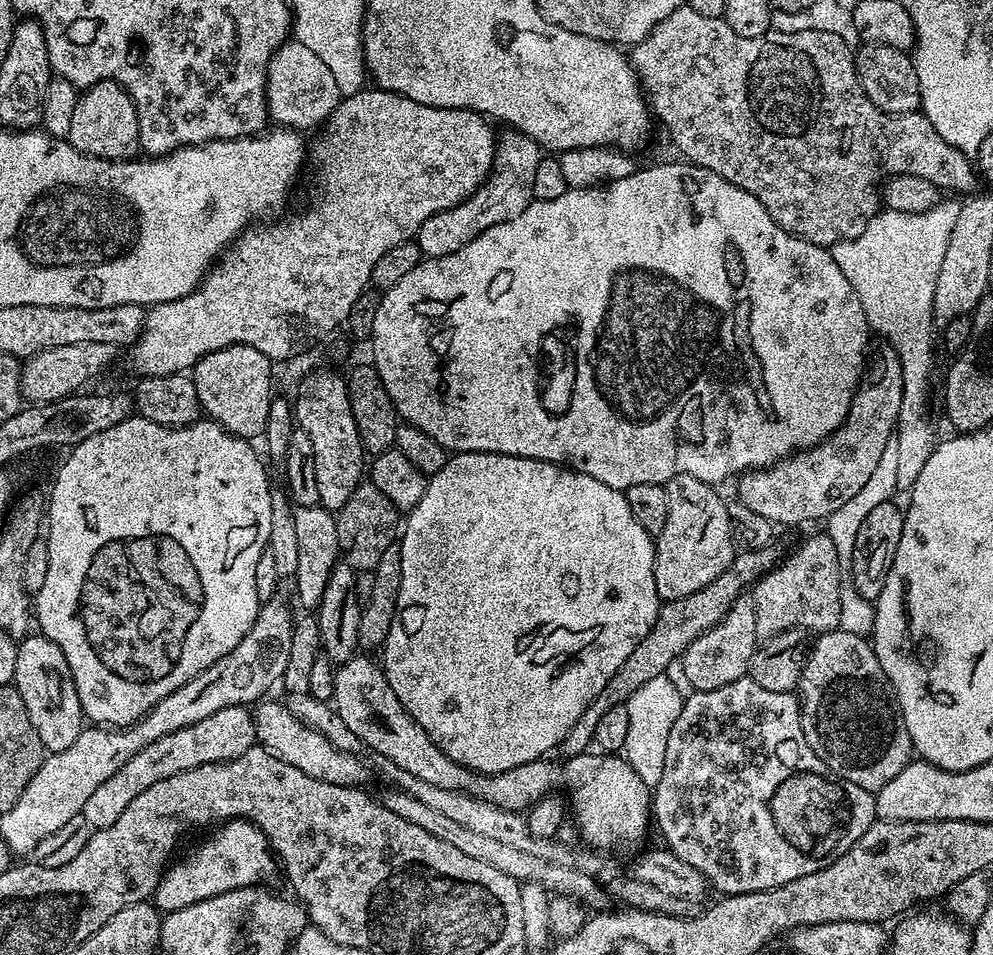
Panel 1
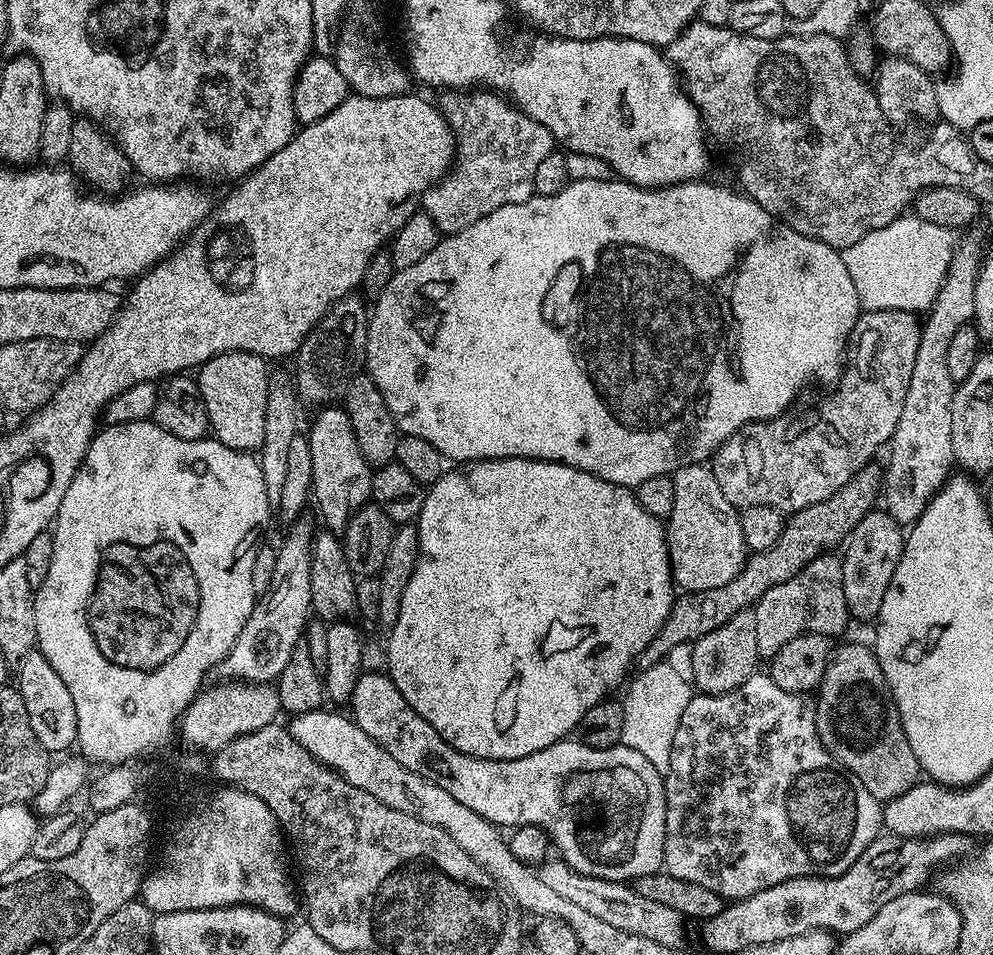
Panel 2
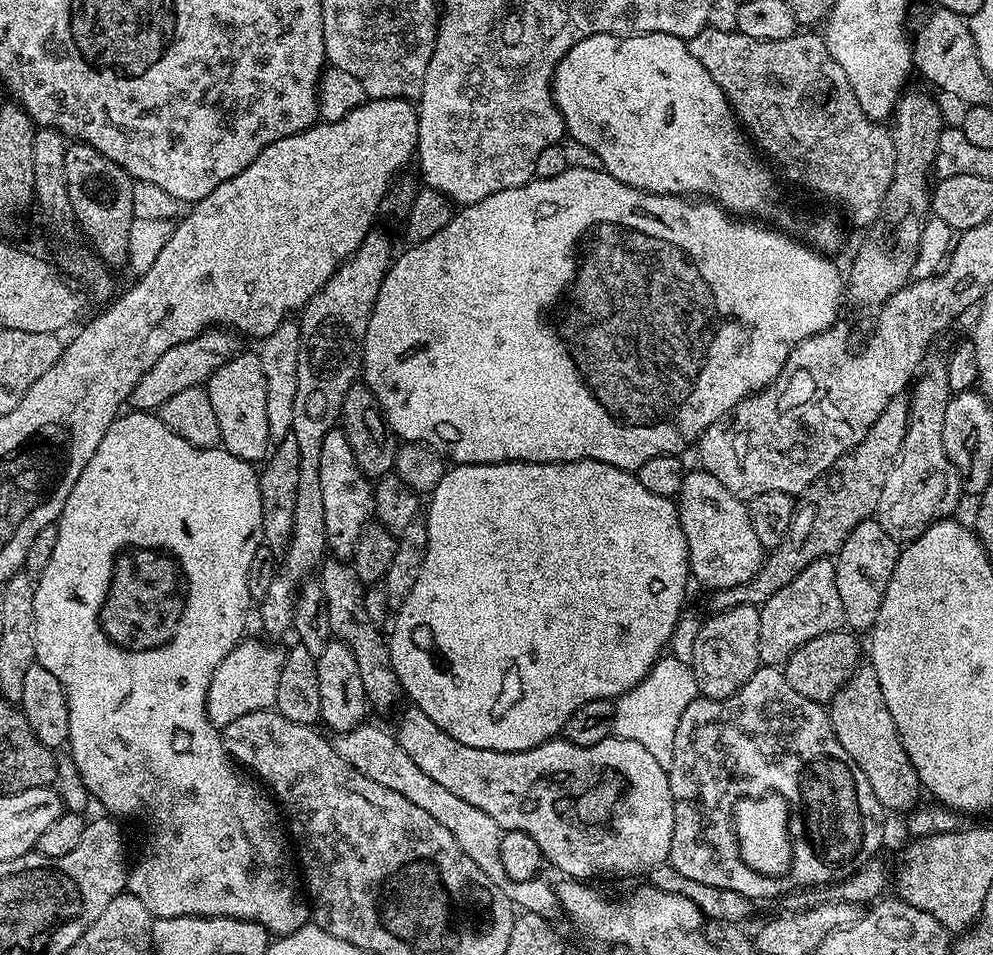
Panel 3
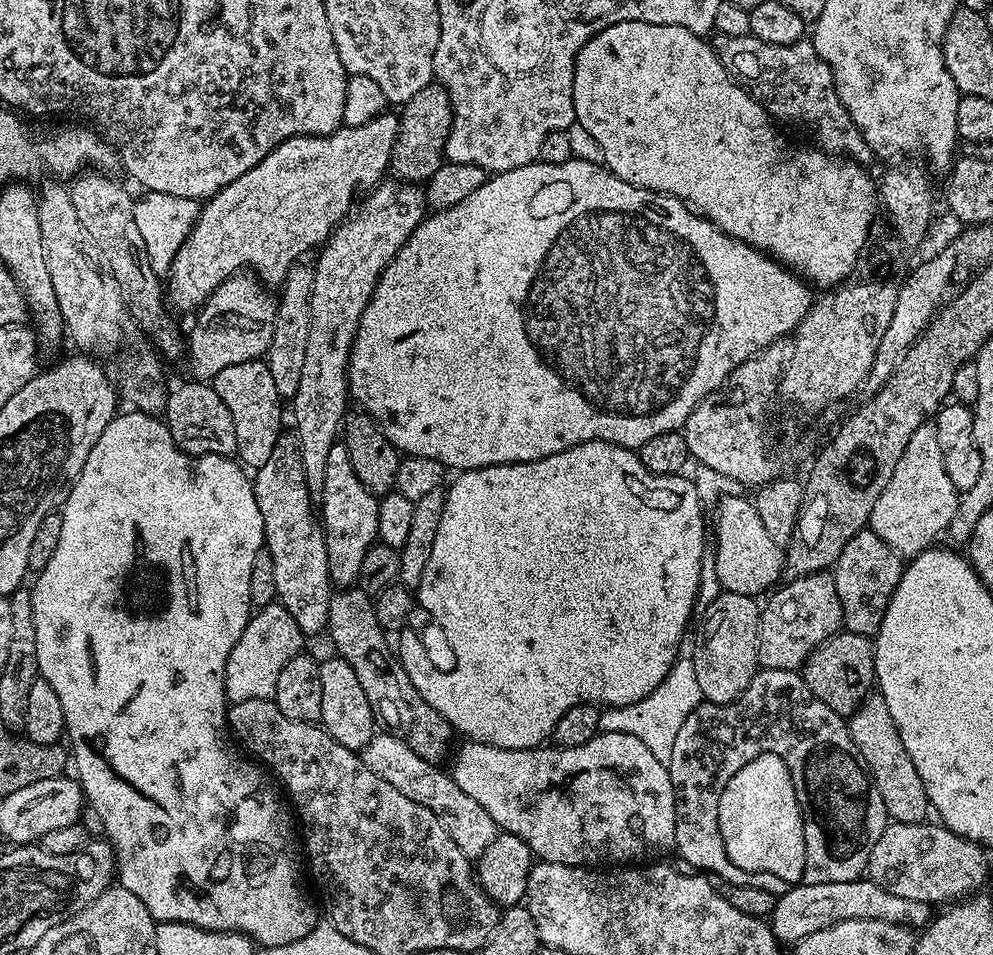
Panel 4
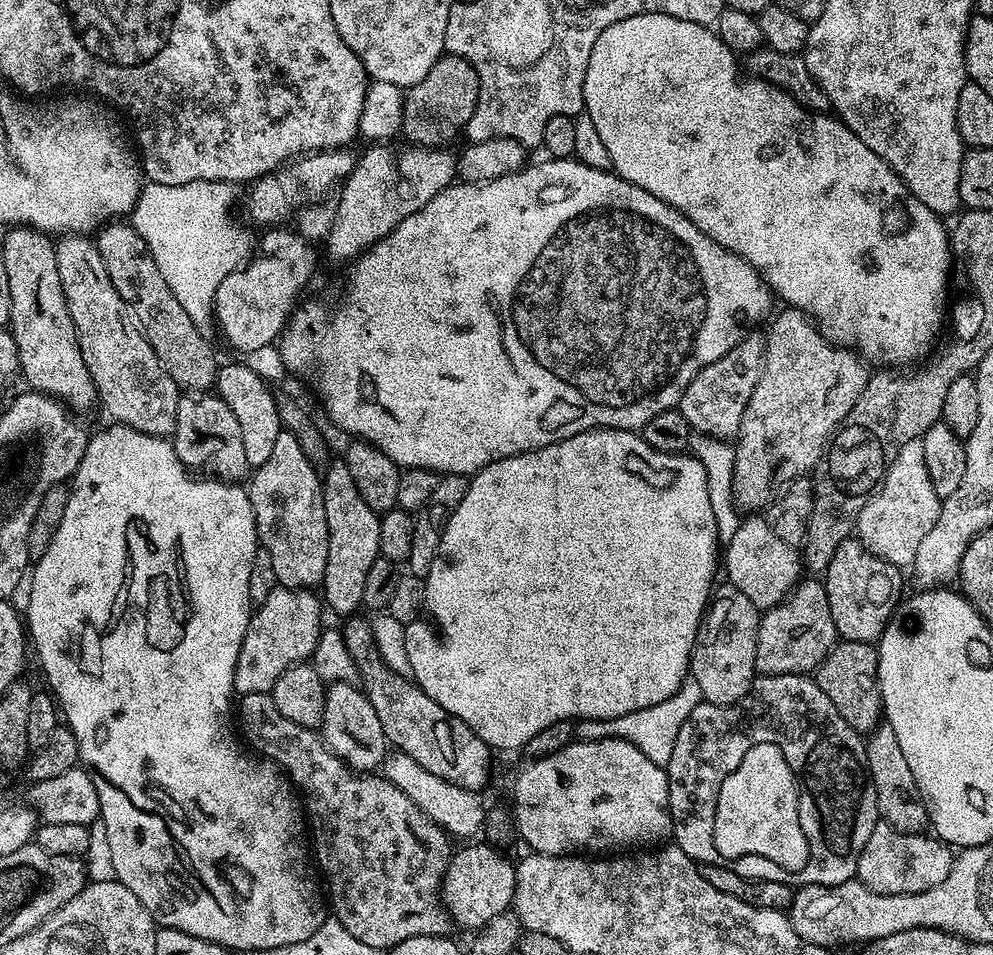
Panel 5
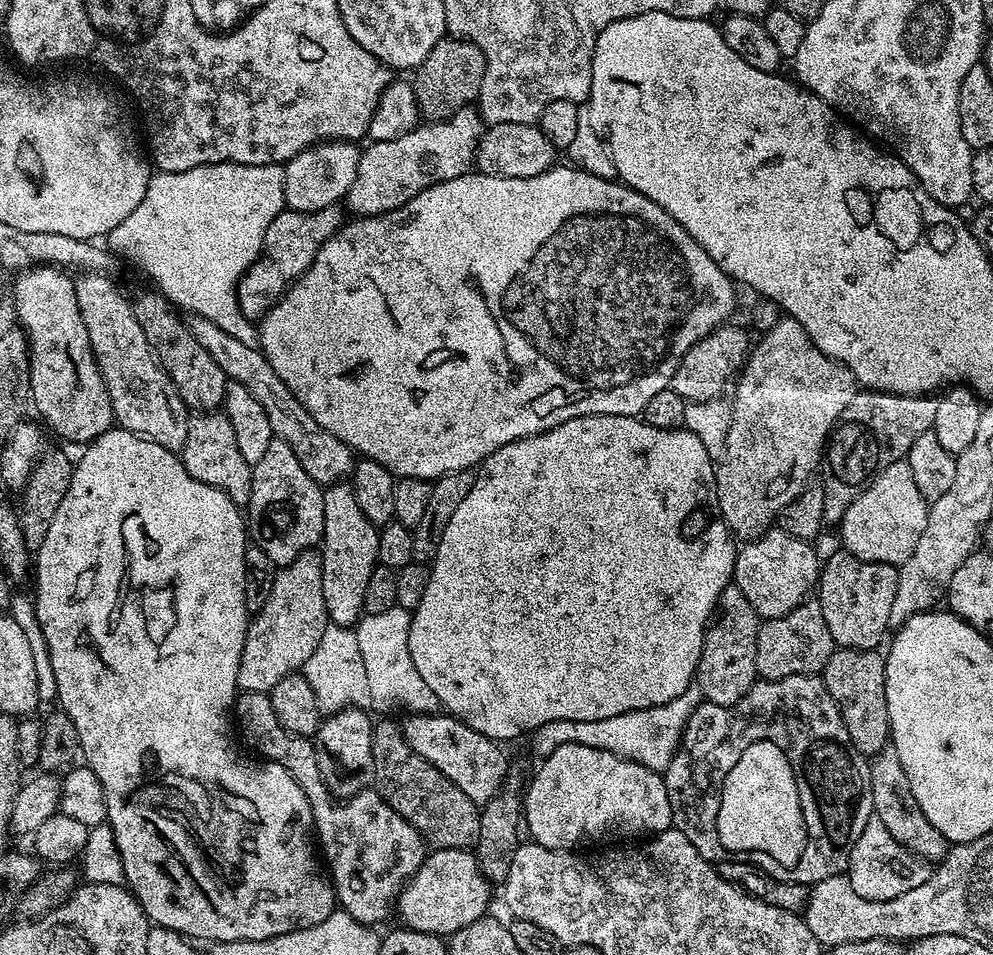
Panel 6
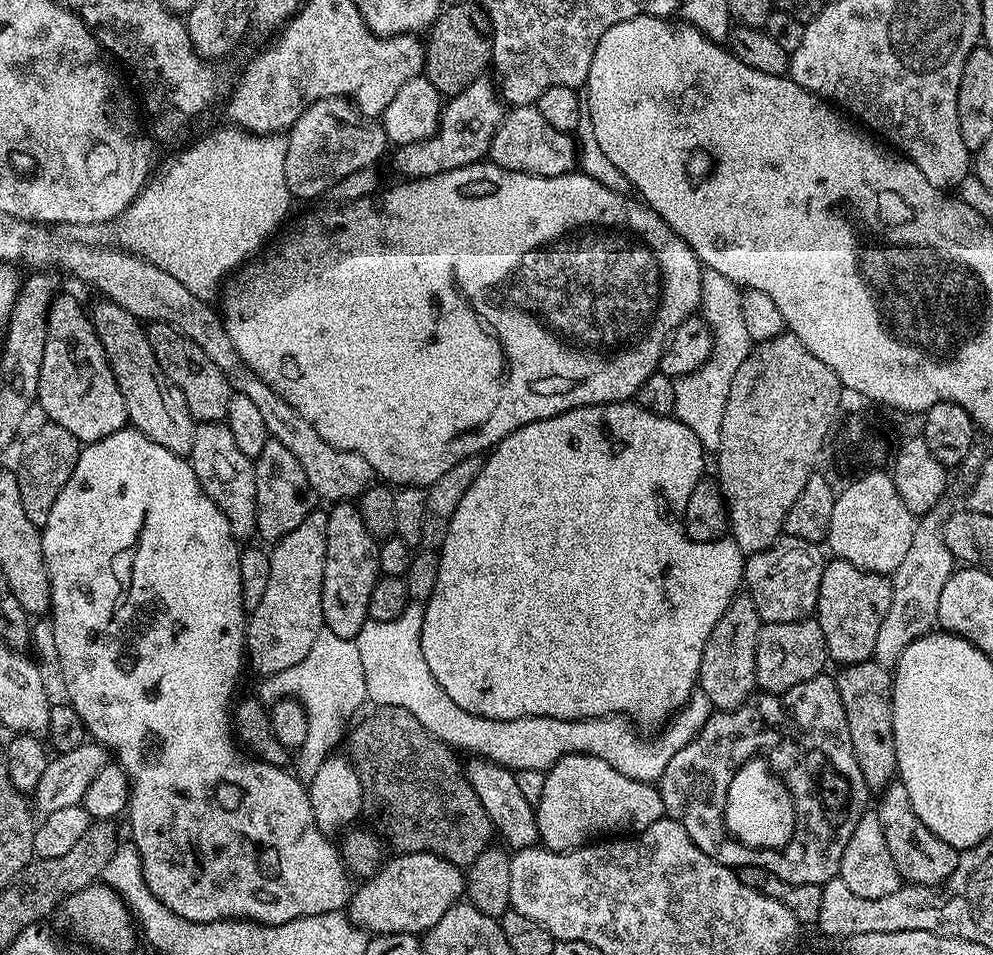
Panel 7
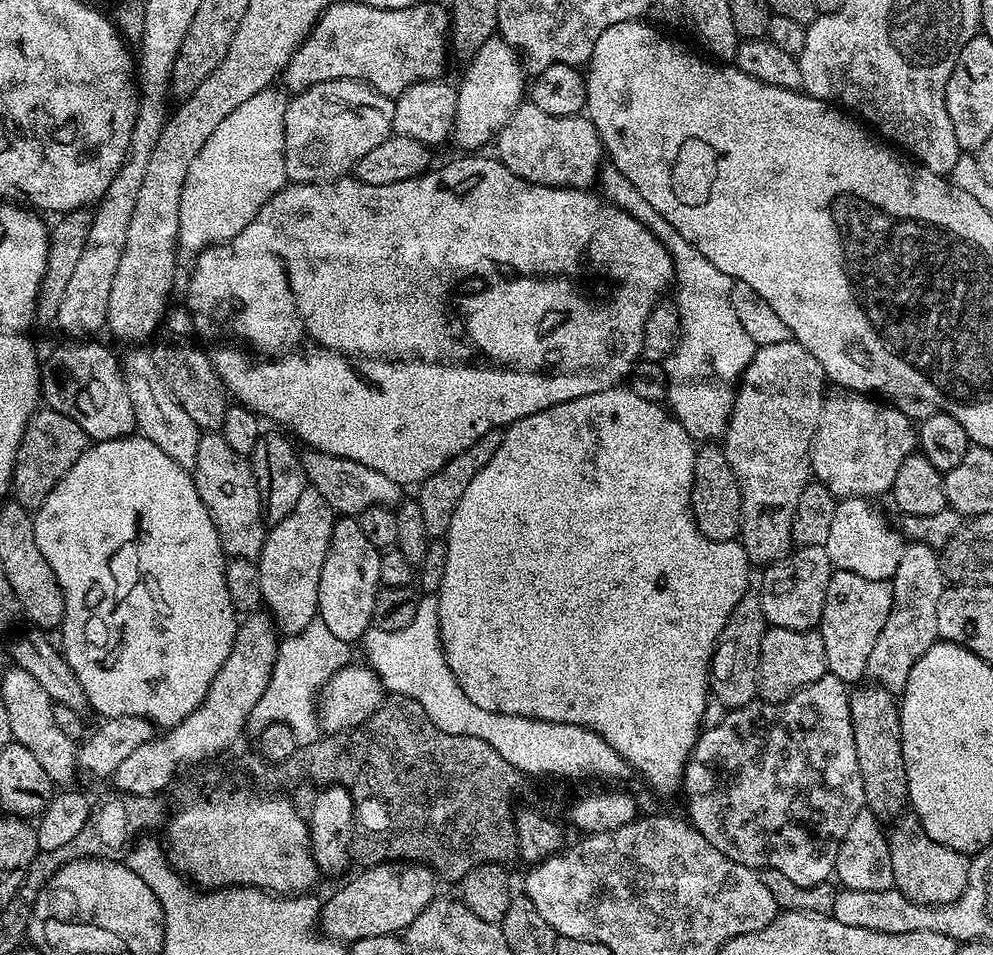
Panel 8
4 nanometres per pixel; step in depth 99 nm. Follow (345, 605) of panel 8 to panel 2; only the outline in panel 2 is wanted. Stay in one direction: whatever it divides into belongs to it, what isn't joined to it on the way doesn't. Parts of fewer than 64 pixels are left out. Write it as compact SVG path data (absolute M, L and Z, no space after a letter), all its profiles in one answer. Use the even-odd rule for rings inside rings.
M324 406L312 420L312 425L306 429L308 445L310 446L310 458L312 459L312 494L314 508L320 511L324 519L323 527L329 532L343 533L344 527L350 522L355 512L369 503L372 495L373 469L362 458L362 450L358 450L358 438L354 438L354 426L350 426L350 418L344 413L343 407Z

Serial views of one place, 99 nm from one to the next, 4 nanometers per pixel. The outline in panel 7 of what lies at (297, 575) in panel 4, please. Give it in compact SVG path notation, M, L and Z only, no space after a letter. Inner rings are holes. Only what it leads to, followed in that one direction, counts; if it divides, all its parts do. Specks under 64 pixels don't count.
M271 438L262 446L262 454L254 457L256 465L256 531L259 539L275 542L281 540L298 522L302 522L317 507L318 497L306 482L306 473L298 466L298 458Z

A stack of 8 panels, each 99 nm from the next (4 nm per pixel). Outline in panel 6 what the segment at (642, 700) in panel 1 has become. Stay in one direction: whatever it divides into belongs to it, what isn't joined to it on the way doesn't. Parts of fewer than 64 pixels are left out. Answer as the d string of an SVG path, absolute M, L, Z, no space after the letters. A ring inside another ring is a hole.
M696 683L686 686L678 698L666 702L662 706L650 706L642 710L630 710L622 714L614 714L610 718L597 720L559 720L546 722L546 726L531 733L532 748L540 752L541 757L549 756L558 746L577 744L578 746L594 746L594 750L610 750L610 754L618 754L630 762L638 762L650 770L664 773L670 766L674 754L680 748L680 740L684 737L686 726L690 722L690 714L698 710L704 700L702 690Z

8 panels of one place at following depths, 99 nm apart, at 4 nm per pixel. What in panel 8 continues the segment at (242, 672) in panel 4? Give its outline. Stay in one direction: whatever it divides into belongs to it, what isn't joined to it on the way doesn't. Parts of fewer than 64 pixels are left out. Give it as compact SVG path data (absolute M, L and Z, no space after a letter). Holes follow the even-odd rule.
M308 486L305 487L302 498L298 498L294 510L290 510L290 514L286 514L286 518L282 518L267 529L264 545L258 557L260 581L262 582L262 604L267 615L272 617L273 624L285 637L306 630L306 626L310 626L310 622L317 619L318 578L322 578L322 562L326 562L330 534L334 530L337 519L337 513L322 498L318 490Z

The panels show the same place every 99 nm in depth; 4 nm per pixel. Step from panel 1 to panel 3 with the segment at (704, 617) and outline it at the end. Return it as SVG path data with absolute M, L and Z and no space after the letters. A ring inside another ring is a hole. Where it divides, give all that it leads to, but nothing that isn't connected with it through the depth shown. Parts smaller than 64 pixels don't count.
M904 398L891 400L886 410L882 410L878 422L870 426L864 441L849 448L834 467L803 492L792 516L788 539L782 542L782 546L767 553L763 566L754 578L750 578L750 582L733 588L715 589L711 593L713 613L725 612L743 604L765 604L771 596L778 594L778 590L782 590L782 586L790 586L790 582L794 582L794 578L798 578L810 562L835 557L858 522L875 517L886 474L902 450L908 429L908 405L909 401Z

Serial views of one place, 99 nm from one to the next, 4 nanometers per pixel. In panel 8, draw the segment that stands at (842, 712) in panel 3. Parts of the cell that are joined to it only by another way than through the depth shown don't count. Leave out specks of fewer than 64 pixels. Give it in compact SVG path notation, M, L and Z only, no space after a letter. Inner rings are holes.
M914 814L901 815L891 828L888 849L895 888L916 904L943 906L956 901L966 886L969 857L950 846L942 846L942 842L934 842L934 838L924 832L920 819Z

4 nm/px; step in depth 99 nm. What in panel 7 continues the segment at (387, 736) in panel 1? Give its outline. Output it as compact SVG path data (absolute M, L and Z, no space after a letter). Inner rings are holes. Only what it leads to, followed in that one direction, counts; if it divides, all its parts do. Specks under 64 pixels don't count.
M586 754L564 756L554 767L547 769L544 778L540 801L537 799L534 804L536 831L539 843L552 852L583 848L597 838L638 834L666 816L656 784L634 782L634 778L618 774L618 770L614 770L610 762L602 762L602 758Z

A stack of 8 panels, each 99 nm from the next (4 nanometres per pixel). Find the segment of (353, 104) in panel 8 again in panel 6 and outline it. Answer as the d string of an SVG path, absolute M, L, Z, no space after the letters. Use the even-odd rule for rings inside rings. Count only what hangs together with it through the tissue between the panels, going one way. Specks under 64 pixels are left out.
M319 141L283 165L285 207L295 212L316 212L347 197L360 161L359 147L351 141Z

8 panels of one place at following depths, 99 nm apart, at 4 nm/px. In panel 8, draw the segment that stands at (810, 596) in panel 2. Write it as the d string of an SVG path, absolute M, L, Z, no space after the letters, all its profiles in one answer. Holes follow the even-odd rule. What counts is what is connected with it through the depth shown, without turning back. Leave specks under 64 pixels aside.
M765 627L762 650L758 658L758 682L756 690L761 701L781 704L798 690L818 682L826 675L826 650L822 646L819 631L786 630L785 628Z

